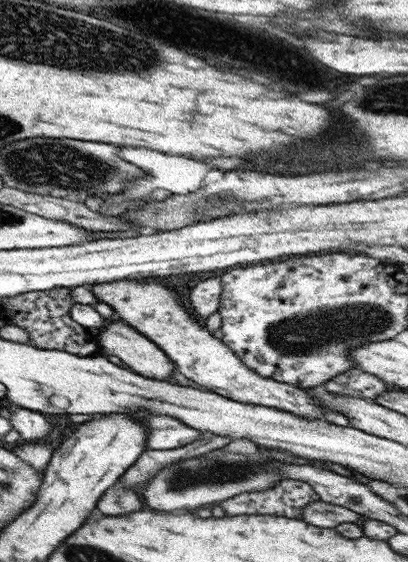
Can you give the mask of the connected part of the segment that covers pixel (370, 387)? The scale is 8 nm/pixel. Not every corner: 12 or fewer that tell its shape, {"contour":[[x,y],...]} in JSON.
{"contour":[[356,367],[320,386],[328,393],[375,399],[381,379]]}

